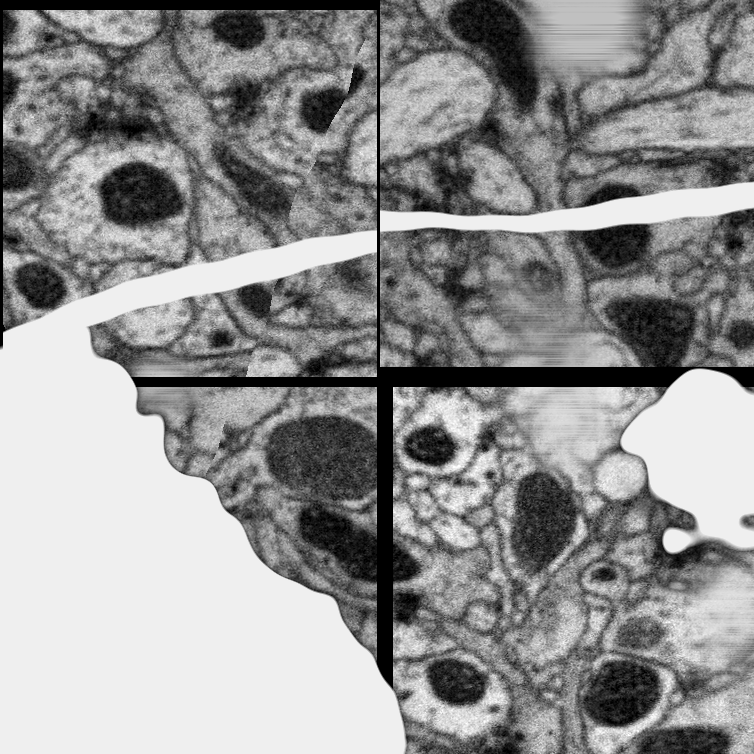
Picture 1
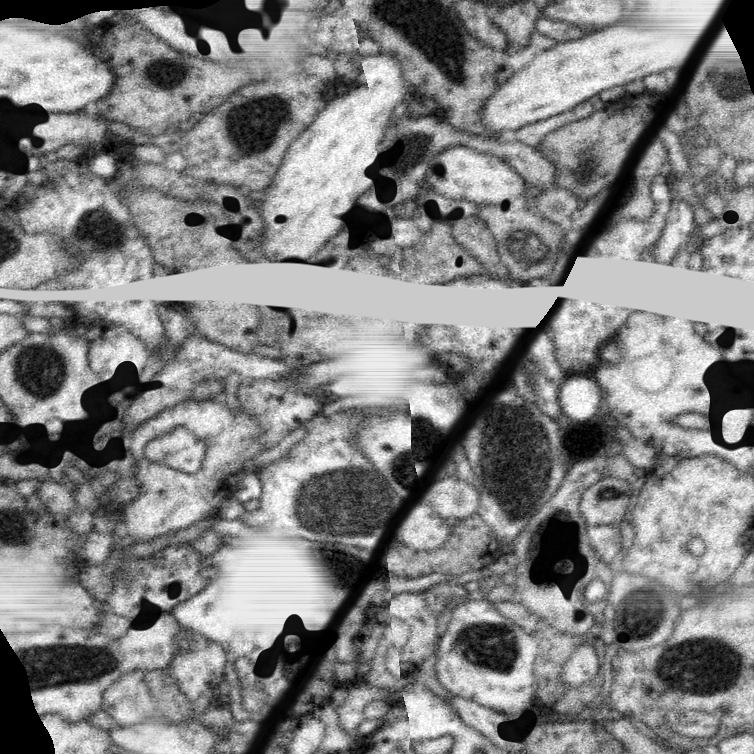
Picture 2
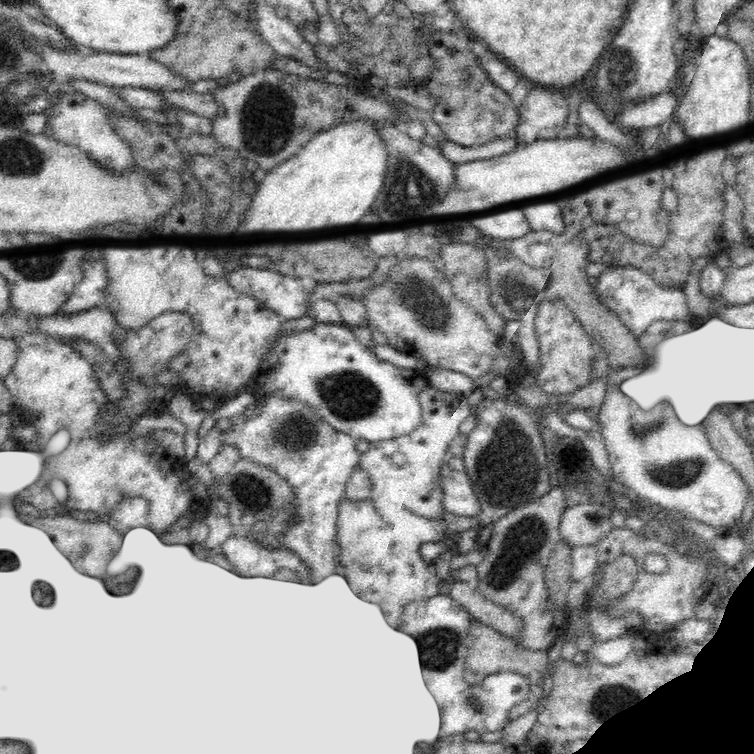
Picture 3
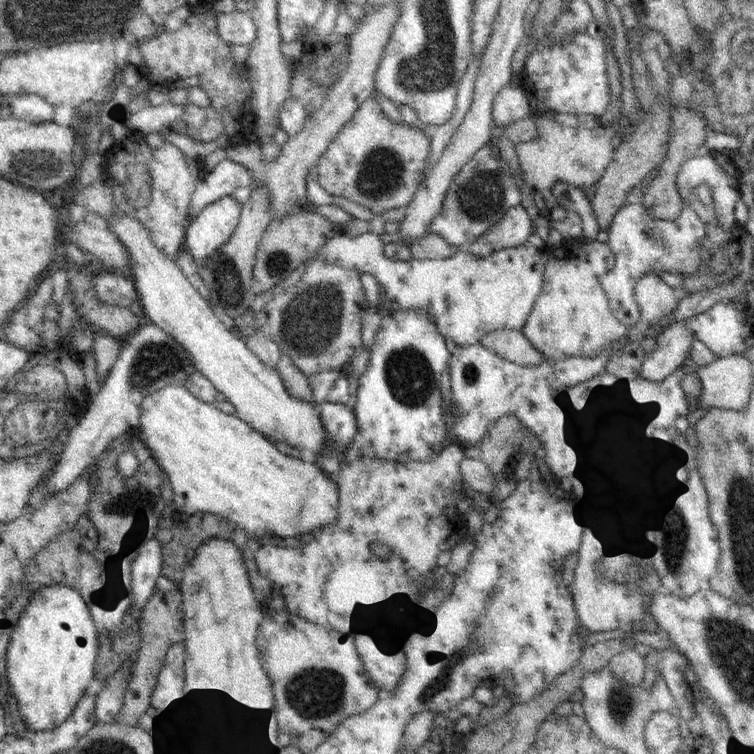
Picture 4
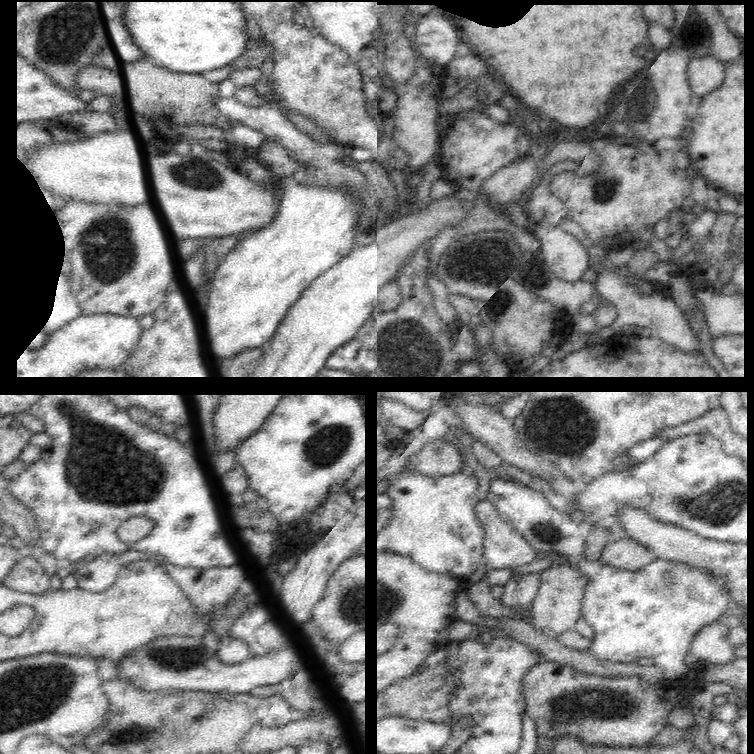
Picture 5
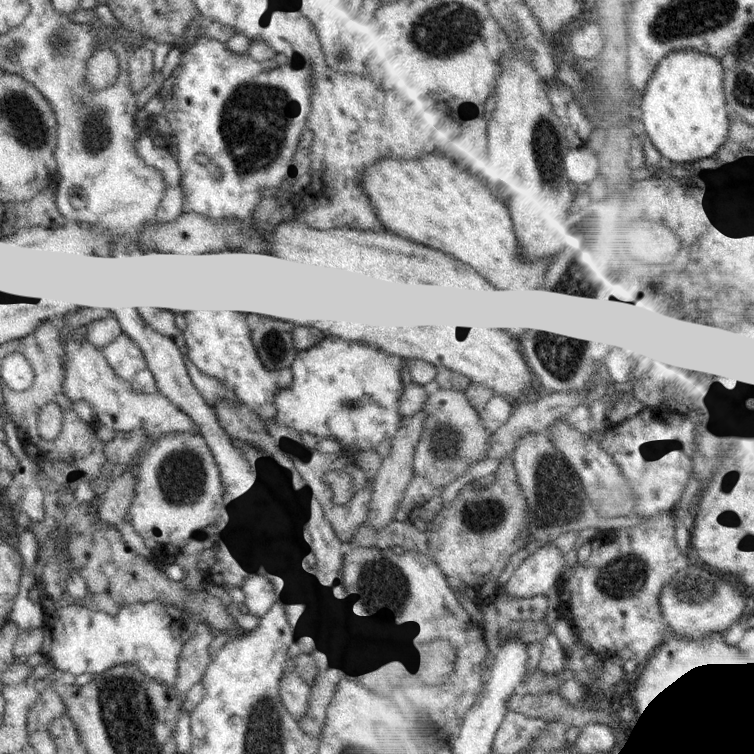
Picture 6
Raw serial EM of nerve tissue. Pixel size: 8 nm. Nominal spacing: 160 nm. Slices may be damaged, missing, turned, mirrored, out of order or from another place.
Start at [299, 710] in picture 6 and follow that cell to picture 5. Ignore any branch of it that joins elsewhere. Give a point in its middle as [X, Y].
[623, 554]

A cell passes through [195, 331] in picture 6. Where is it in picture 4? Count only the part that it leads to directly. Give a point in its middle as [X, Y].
[510, 620]

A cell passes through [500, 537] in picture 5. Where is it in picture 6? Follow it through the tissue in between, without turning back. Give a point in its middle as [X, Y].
[259, 595]

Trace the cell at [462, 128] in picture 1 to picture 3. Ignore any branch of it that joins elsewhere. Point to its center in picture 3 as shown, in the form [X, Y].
[305, 213]

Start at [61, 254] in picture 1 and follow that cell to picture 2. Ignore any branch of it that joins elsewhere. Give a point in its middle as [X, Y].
[1, 331]

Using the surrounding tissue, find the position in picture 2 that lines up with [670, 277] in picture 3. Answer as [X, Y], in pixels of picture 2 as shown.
[643, 198]

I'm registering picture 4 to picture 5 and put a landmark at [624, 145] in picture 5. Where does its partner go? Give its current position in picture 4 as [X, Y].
[106, 170]

